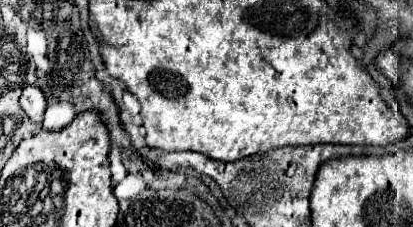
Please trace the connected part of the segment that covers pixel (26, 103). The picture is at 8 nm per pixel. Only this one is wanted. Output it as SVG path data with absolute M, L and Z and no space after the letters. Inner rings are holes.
M27 85L23 89L23 95L21 95L19 101L21 101L21 107L29 115L31 121L35 121L35 123L43 121L43 113L47 109L47 97L45 97L45 93L39 87Z

